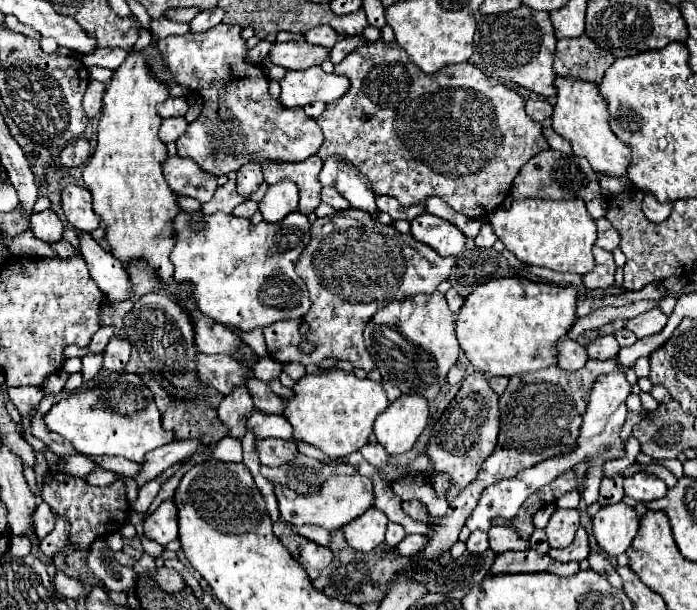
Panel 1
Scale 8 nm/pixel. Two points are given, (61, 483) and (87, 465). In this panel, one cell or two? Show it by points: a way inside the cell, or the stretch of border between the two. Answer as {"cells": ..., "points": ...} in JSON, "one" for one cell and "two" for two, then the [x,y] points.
{"cells":"two","points":[[54,470],[65,471],[65,473],[71,473],[71,475],[79,476],[80,478],[85,479]]}

